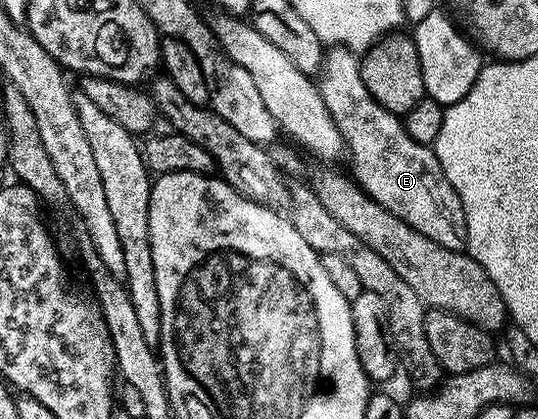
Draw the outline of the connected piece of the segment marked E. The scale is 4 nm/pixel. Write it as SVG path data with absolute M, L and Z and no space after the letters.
M332 47L324 56L324 66L318 76L318 86L322 101L326 101L326 109L330 109L330 117L334 117L334 125L338 127L338 133L342 133L347 158L352 158L352 169L350 169L350 173L356 182L360 184L360 188L362 188L374 201L378 201L386 209L390 209L390 213L394 213L394 217L406 221L406 225L410 225L414 229L418 229L418 233L430 237L430 241L438 241L438 245L446 245L446 249L464 251L468 246L466 217L462 213L462 201L458 197L454 185L450 185L450 181L446 181L446 173L442 173L442 165L438 161L435 150L433 150L429 144L414 141L414 137L410 137L410 133L406 133L403 118L394 113L390 113L386 109L382 109L382 105L378 105L378 101L374 101L374 97L370 97L370 89L366 89L366 81L362 81L360 59L357 58L353 52L345 51L343 47Z

